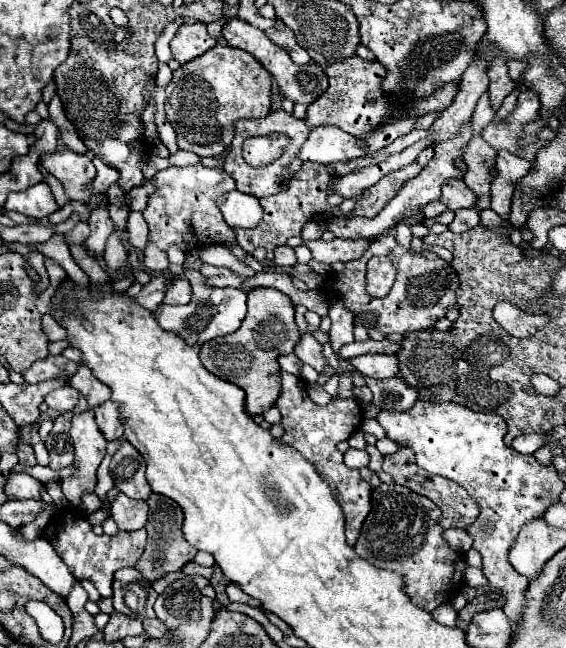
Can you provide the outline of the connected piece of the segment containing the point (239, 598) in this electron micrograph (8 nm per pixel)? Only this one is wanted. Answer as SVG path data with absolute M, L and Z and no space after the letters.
M229 584L227 586L227 596L229 596L229 602L241 602L241 604L249 604L249 606L255 606L259 608L259 602L255 598L249 598L239 586L235 584Z

